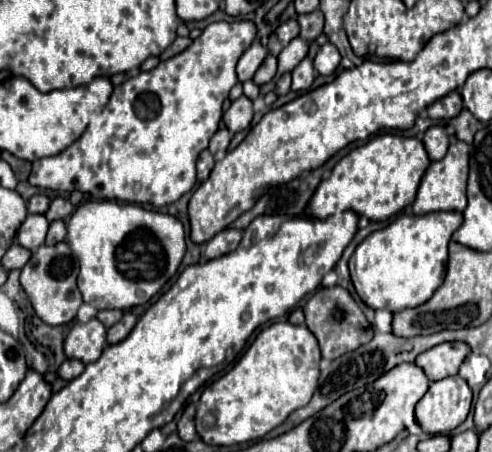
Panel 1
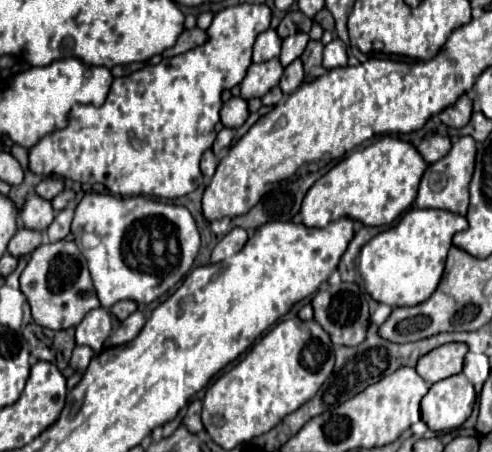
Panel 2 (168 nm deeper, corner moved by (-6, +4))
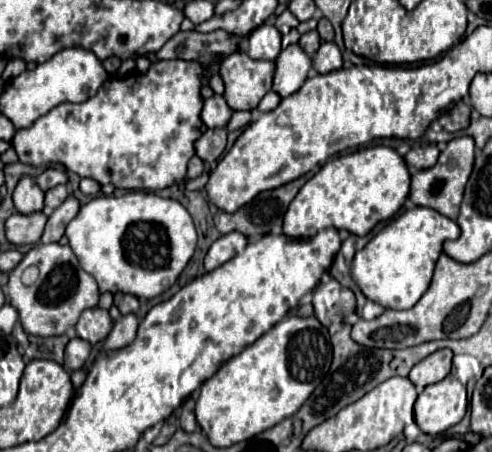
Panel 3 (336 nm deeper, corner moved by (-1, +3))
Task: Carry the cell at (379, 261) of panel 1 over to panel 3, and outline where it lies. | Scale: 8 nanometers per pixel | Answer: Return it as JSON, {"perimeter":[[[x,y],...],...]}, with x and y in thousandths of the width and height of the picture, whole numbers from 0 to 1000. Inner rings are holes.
{"perimeter":[[[841,458],[801,480],[772,515],[764,515],[740,551],[720,564],[713,613],[732,644],[780,684],[833,684],[874,631],[882,586],[898,560],[907,529],[927,529],[935,502],[927,489],[870,458]]]}

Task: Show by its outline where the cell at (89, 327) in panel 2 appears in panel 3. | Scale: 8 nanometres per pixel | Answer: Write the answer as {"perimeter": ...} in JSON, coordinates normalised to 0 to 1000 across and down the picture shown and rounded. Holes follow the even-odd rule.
{"perimeter":[[[175,684],[154,715],[154,746],[175,750],[183,763],[203,759],[228,728],[228,701],[215,684]]]}

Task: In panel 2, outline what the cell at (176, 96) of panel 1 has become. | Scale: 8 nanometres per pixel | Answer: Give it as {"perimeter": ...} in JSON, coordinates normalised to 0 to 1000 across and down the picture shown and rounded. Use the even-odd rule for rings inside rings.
{"perimeter":[[[486,9],[486,13],[470,13],[470,18],[457,18],[449,22],[445,31],[437,31],[433,40],[433,53],[421,62],[421,93],[376,115],[376,119],[364,119],[364,124],[352,124],[352,128],[331,128],[323,142],[315,146],[295,146],[262,168],[250,168],[250,173],[234,173],[230,186],[226,186],[226,199],[222,199],[222,212],[213,221],[209,235],[193,239],[193,235],[152,235],[144,243],[144,257],[140,257],[140,279],[128,283],[128,288],[116,288],[91,305],[79,310],[79,319],[71,327],[59,332],[59,376],[79,385],[79,389],[116,389],[116,394],[140,394],[148,403],[201,403],[209,407],[226,429],[242,429],[242,434],[311,434],[311,438],[364,438],[364,434],[376,434],[384,425],[392,425],[404,407],[413,407],[413,389],[409,389],[409,372],[404,372],[404,354],[413,345],[417,332],[425,332],[441,305],[441,292],[437,292],[437,279],[441,270],[449,265],[445,261],[445,248],[449,248],[449,235],[453,235],[453,221],[449,221],[449,208],[453,199],[470,199],[474,190],[482,190],[494,168],[502,164],[502,150],[510,146],[510,106],[518,97],[518,84],[539,71],[547,62],[547,49],[551,49],[551,22],[535,9]]]}

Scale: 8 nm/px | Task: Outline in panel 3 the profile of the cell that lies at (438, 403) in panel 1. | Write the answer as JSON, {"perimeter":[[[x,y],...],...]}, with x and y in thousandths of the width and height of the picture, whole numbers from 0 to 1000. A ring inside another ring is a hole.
{"perimeter":[[[911,830],[898,843],[870,852],[841,892],[841,931],[858,958],[894,962],[923,945],[947,918],[947,856]]]}

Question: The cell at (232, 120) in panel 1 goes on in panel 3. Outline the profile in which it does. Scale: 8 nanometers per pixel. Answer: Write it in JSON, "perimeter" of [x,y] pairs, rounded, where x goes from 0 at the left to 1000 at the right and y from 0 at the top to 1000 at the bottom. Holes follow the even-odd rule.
{"perimeter":[[[431,210],[427,219],[415,219],[411,272],[419,281],[459,281],[467,259],[472,259],[472,241],[463,237],[451,210]]]}

